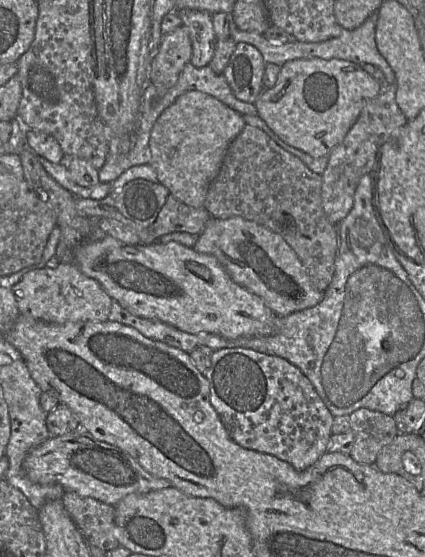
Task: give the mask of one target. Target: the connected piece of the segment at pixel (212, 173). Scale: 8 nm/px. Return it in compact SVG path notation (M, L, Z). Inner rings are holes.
M196 90L183 93L161 113L151 131L150 165L159 183L182 203L204 208L208 189L221 169L227 149L245 125L239 112L215 97Z

